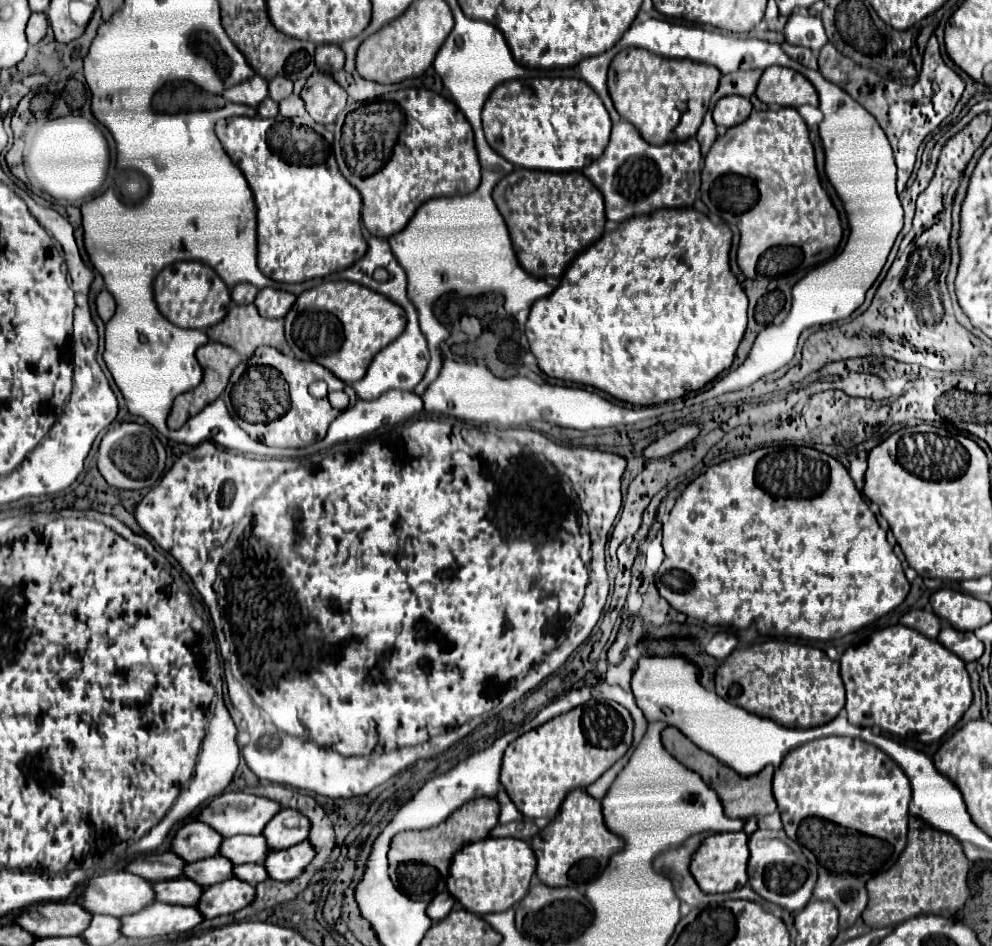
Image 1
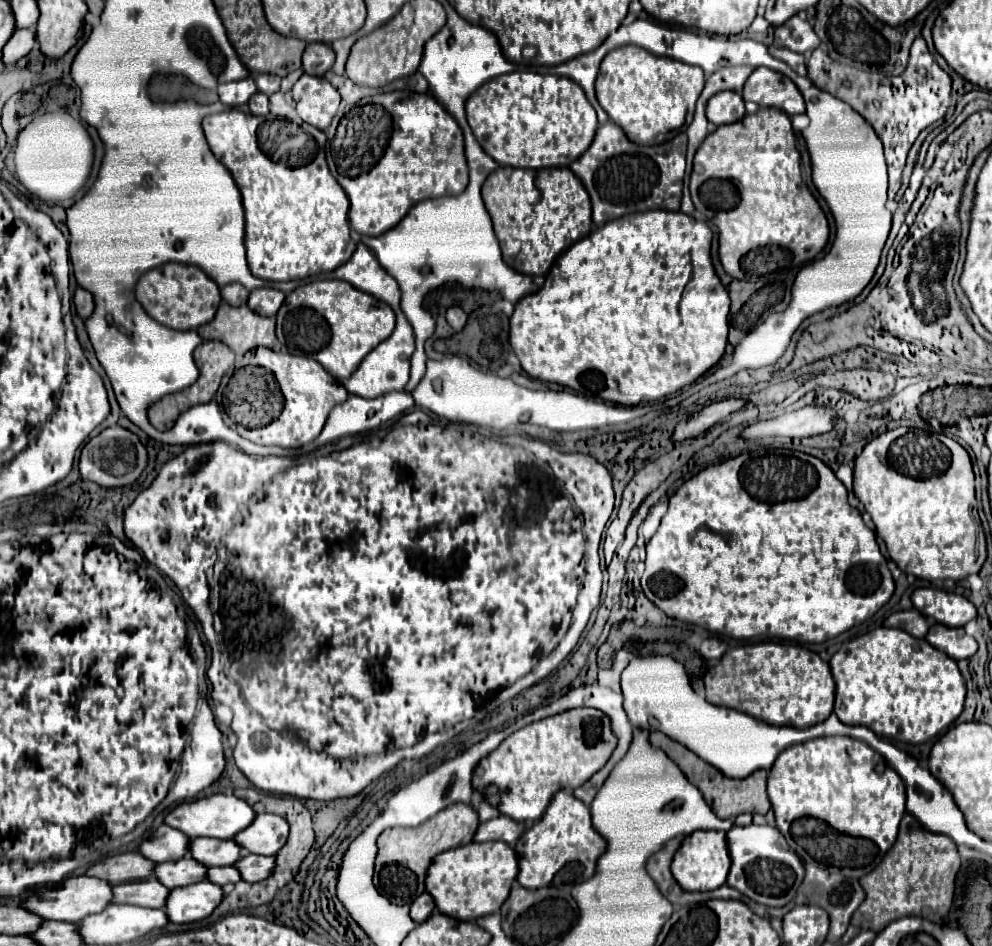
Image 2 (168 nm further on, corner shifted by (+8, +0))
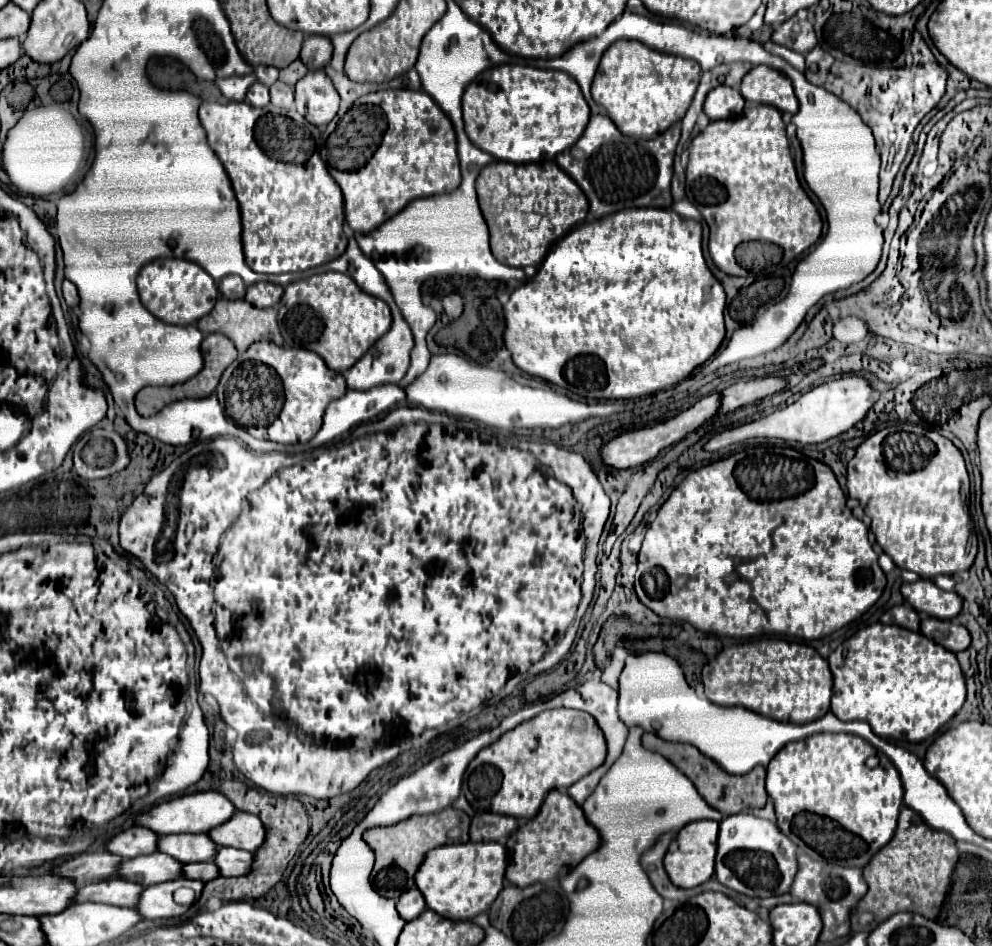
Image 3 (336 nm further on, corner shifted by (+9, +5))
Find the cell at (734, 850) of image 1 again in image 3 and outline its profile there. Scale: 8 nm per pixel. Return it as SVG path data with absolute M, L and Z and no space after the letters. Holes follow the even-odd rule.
M692 821L678 831L672 839L668 853L664 857L666 873L676 887L690 889L698 887L714 875L714 855L716 855L716 839L718 839L718 823L716 821Z

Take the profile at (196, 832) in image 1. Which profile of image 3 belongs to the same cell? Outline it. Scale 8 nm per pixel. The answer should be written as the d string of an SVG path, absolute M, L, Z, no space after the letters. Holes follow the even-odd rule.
M130 827L130 829L124 829L118 835L114 835L108 841L106 851L110 851L112 855L118 855L122 859L132 859L132 857L154 853L156 843L158 843L156 833L148 831L146 827Z

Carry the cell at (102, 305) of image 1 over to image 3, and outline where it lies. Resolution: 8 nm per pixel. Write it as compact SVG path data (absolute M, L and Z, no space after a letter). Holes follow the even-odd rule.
M68 279L62 281L62 297L64 297L64 301L68 303L68 307L78 307L78 303L80 303L78 291L76 291L74 283L68 281Z

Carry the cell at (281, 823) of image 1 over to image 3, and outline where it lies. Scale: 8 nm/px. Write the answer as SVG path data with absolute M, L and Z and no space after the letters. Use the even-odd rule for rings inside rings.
M236 811L234 819L228 819L222 827L214 827L208 835L218 847L234 847L252 853L264 843L266 829L256 815Z

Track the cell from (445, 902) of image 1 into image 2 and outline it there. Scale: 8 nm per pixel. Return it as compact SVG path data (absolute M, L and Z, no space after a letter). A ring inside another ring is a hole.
M423 892L423 894L413 902L413 906L411 906L411 918L413 918L417 924L421 924L423 920L427 920L427 918L431 916L433 910L435 910L435 900L433 900L433 896L427 894L427 892Z

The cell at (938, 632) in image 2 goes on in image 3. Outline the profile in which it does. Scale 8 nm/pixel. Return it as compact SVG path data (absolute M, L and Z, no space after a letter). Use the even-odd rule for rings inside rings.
M926 617L920 623L920 631L928 639L940 643L942 647L946 647L952 653L964 651L970 645L970 633L968 633L968 629L964 625L958 625L958 623L952 623L952 621L942 621L942 619Z

